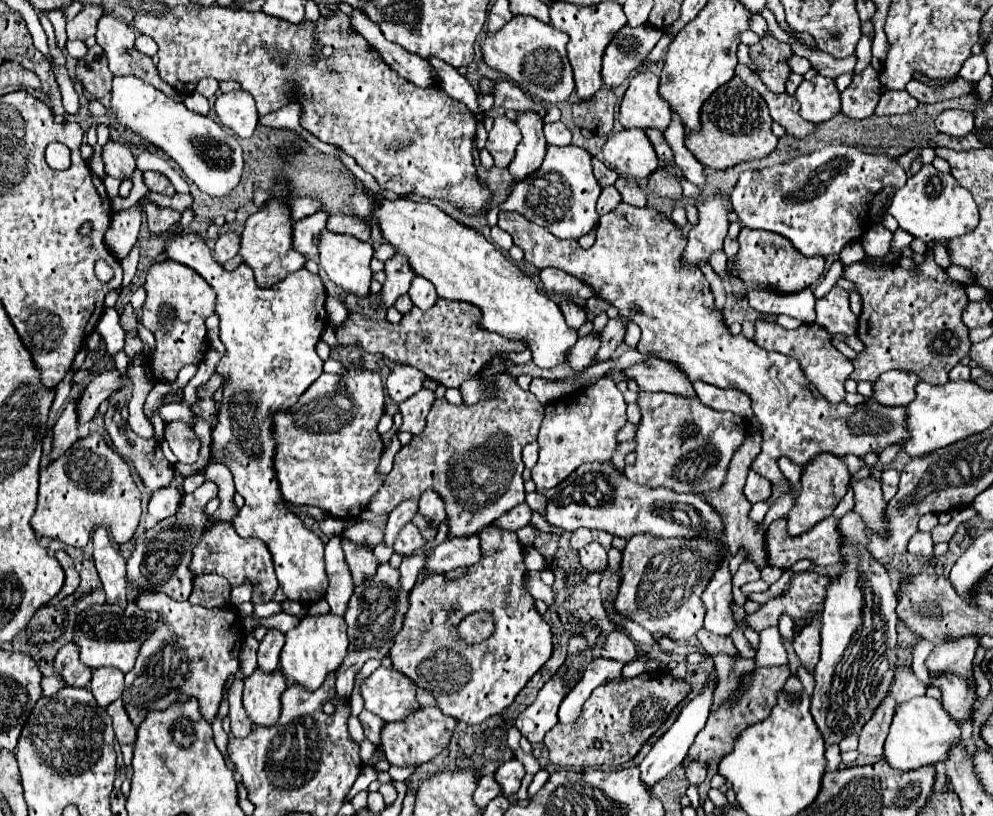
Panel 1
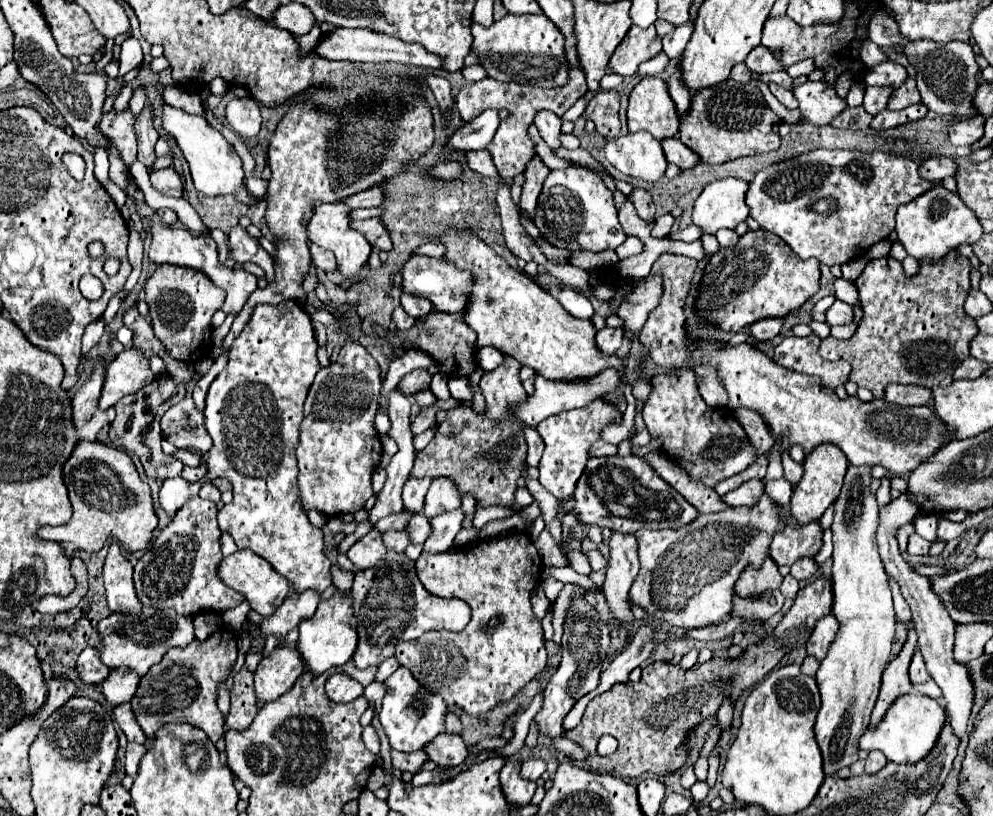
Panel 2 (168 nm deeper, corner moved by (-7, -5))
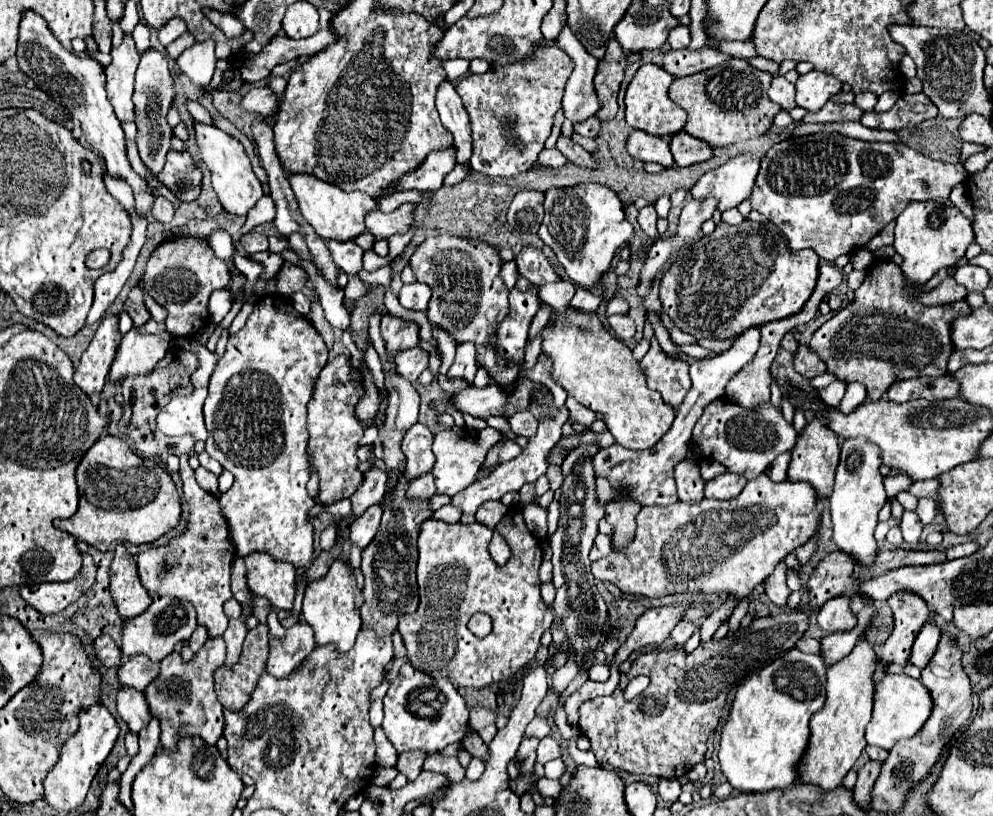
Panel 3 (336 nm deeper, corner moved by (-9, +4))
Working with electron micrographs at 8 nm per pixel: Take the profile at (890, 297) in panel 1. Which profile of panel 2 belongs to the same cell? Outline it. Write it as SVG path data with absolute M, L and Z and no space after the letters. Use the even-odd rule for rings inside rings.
M949 250L941 260L929 262L919 260L919 272L915 276L907 276L903 272L901 262L891 256L881 260L869 260L861 276L855 280L859 288L863 318L857 326L857 332L849 340L837 340L833 336L825 338L819 346L819 354L825 360L845 360L853 366L851 382L857 386L865 386L873 392L875 398L883 398L883 390L891 382L899 384L917 384L925 388L933 386L949 386L953 382L953 370L971 356L969 344L973 336L977 336L975 320L969 320L963 310L963 302L969 294L969 272L971 262L969 258L961 256L957 250Z

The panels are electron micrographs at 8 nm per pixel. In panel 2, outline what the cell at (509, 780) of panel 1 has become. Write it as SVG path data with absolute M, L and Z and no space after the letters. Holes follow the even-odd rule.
M531 758L521 764L521 778L525 780L537 780L545 772L545 760L541 758Z

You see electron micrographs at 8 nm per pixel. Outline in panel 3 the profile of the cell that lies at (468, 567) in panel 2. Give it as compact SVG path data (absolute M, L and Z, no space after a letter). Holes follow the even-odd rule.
M513 507L509 519L499 523L495 531L505 537L511 549L511 557L503 567L495 565L487 551L493 529L477 521L463 525L429 519L419 535L419 607L399 617L397 631L403 635L407 659L415 669L447 677L455 687L481 689L513 677L533 661L541 635L555 621L553 609L539 595L541 543L527 531L521 509ZM475 613L485 613L493 621L493 629L485 639L477 639L467 629L467 621Z

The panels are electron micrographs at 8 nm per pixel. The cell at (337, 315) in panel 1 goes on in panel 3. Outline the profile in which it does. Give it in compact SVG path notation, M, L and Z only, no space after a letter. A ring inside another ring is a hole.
M291 235L291 237L289 237L289 243L291 243L291 247L293 247L295 251L299 251L304 260L309 261L311 253L307 245L305 245L305 239L301 239L301 237L303 237L303 235Z

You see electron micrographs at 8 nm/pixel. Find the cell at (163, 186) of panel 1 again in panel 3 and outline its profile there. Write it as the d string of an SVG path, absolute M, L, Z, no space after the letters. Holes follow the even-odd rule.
M169 151L159 181L179 199L195 201L201 193L201 169L187 151Z

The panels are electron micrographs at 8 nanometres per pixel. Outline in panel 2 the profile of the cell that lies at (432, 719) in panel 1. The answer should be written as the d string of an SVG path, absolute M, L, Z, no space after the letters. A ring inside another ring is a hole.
M441 732L437 740L429 742L423 748L423 752L429 756L429 760L433 760L439 766L459 766L469 754L461 736L449 732Z

